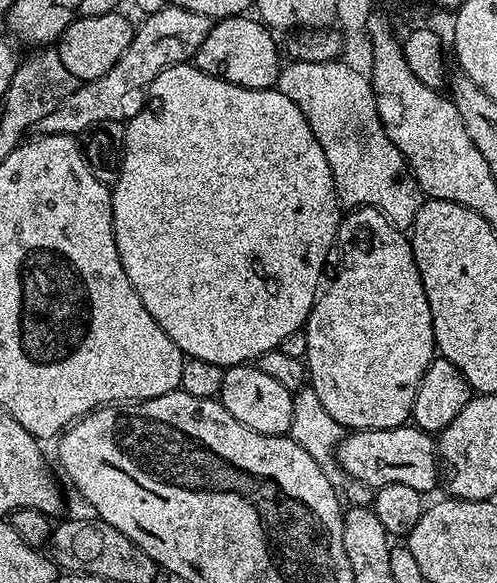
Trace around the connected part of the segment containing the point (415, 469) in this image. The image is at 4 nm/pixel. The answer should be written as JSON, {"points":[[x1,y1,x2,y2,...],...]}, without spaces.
{"points":[[414,426,402,428,372,428,351,430,340,440,337,449,339,464,355,480,371,484,372,489,386,484,413,486,421,494,427,491,441,476,441,465,437,455,437,444,432,433,423,432]]}

